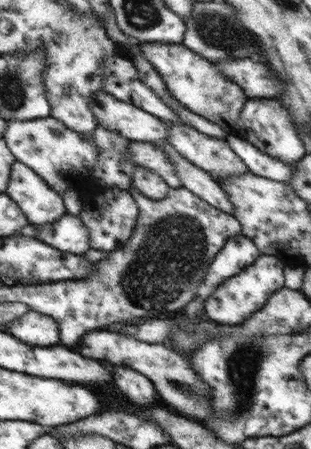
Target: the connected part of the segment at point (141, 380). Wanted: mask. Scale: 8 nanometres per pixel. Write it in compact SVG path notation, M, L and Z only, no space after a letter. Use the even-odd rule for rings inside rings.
M114 366L114 382L118 390L136 406L146 406L156 400L156 390L146 375L138 374L138 371L124 366Z

